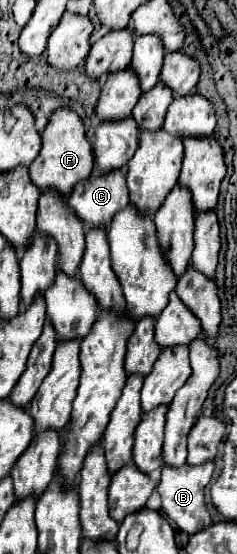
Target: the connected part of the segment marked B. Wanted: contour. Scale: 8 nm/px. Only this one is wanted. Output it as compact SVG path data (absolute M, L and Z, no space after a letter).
M214 460L204 462L200 466L186 464L180 468L174 468L174 466L162 468L162 476L158 484L158 494L162 498L162 510L172 522L178 524L180 530L188 534L196 534L198 530L204 530L212 522L210 512L206 508L206 500L204 500L204 488L212 480L212 472L214 472Z

